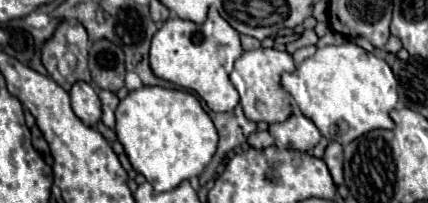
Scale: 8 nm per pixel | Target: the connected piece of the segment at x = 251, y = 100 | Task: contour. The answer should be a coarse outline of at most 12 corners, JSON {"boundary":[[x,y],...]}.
{"boundary":[[252,49],[230,81],[248,119],[278,123],[295,104],[280,75],[288,51]]}

